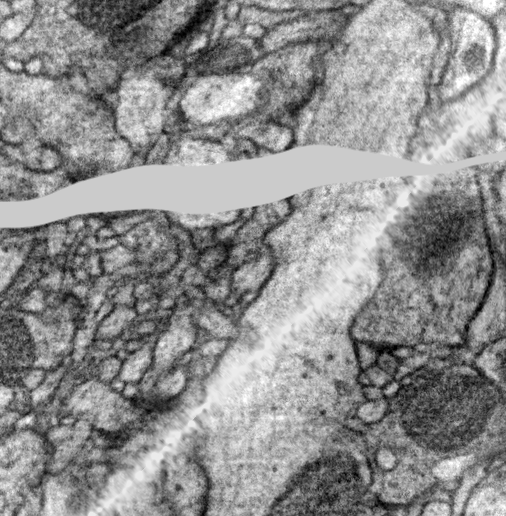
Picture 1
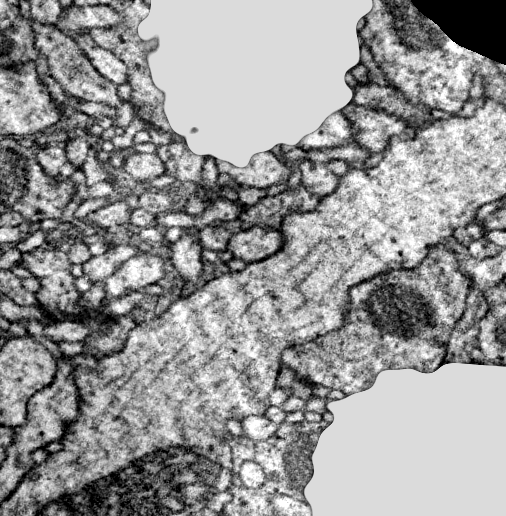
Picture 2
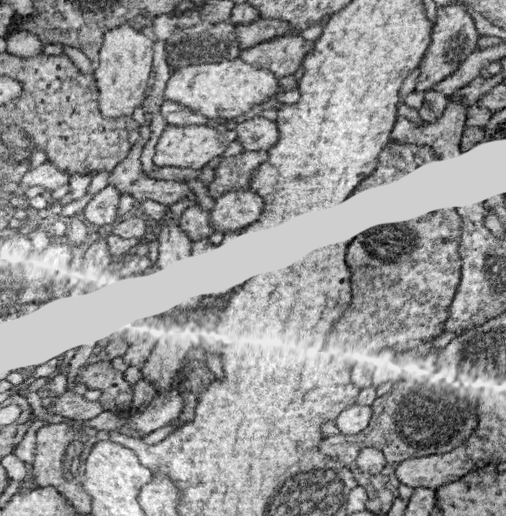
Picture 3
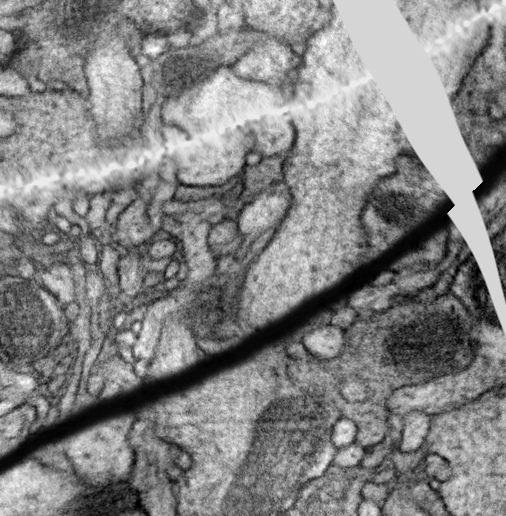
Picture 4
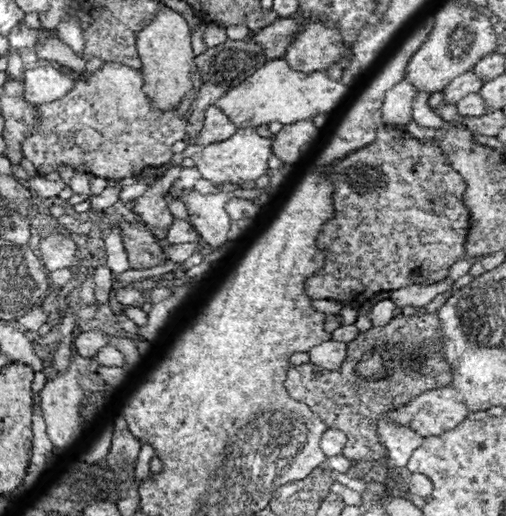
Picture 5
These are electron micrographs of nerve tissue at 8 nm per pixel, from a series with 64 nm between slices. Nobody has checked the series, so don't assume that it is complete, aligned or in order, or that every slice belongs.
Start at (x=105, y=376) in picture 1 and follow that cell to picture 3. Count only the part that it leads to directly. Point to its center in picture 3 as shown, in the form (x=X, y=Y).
(x=116, y=348)

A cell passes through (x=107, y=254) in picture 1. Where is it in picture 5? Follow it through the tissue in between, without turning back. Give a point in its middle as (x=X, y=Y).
(x=152, y=210)

